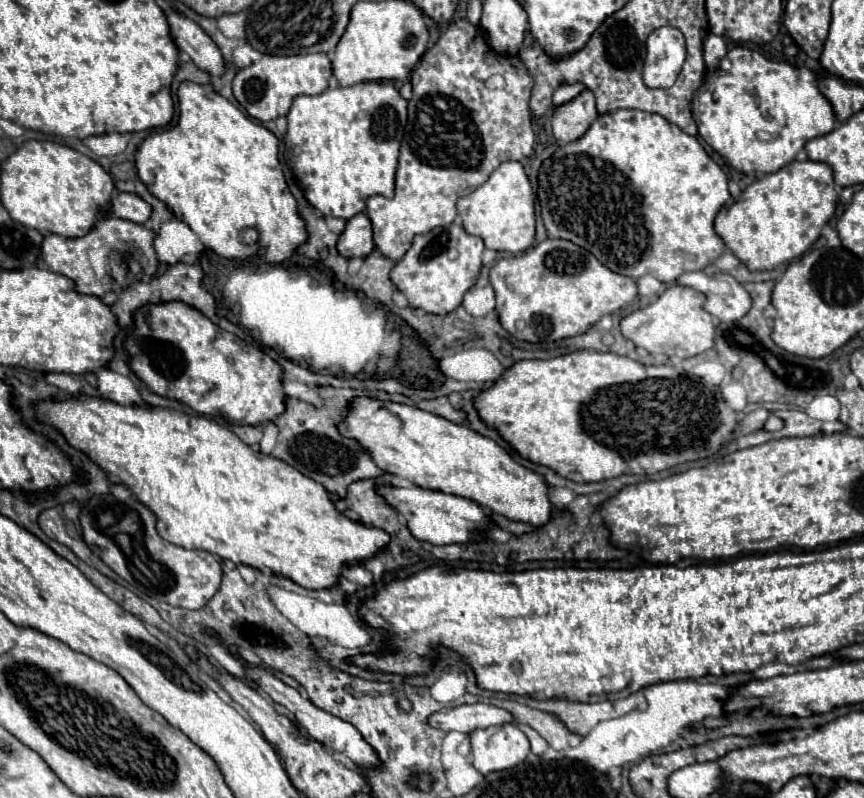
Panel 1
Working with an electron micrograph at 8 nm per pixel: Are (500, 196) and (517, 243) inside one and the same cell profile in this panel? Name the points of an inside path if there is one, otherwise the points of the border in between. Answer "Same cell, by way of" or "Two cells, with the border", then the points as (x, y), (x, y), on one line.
Same cell, by way of (500, 211), (512, 222), (513, 244)

